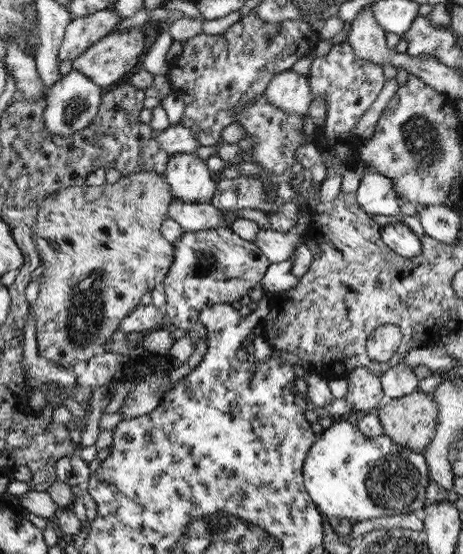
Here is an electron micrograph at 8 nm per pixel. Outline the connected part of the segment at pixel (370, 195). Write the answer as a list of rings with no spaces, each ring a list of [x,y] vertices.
[[[366,164],[364,176],[357,190],[357,200],[361,208],[371,217],[401,215],[402,201],[394,192],[394,182]]]

